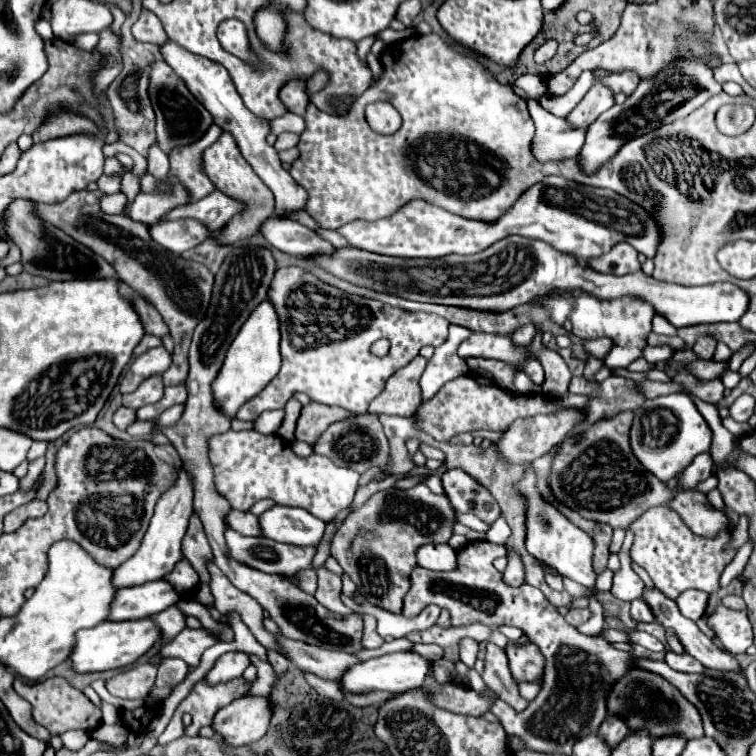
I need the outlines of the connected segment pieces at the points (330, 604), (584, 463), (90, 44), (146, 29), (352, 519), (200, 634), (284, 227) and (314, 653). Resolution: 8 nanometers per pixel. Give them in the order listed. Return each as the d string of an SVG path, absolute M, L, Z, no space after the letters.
M325 565L315 569L318 578L318 587L314 596L321 603L325 605L329 611L333 613L341 613L341 615L351 615L353 609L349 609L343 601L341 601L341 577L331 573Z
M623 411L613 419L597 421L589 431L571 437L561 445L549 477L551 489L559 501L581 513L585 519L609 523L611 527L629 527L643 511L655 505L669 505L675 493L661 479L643 471L629 443L633 413Z
M85 33L85 35L77 35L75 37L75 45L81 47L81 49L85 49L85 51L93 51L95 45L97 45L97 41L99 41L97 33Z
M141 11L139 21L133 25L133 37L137 41L155 43L155 45L163 45L167 41L167 35L161 27L161 21L151 11Z
M425 483L411 489L391 489L373 494L339 527L331 555L351 575L357 591L375 605L401 613L403 595L409 589L409 573L417 565L415 551L425 543L447 543L455 523L455 509L445 495L435 495Z
M185 627L177 637L159 649L159 654L180 658L189 666L196 667L199 665L204 651L218 641L204 628L195 630Z
M271 215L261 223L259 233L271 247L281 249L293 257L333 253L333 245L329 241L321 239L315 231L311 231L309 227L303 227L293 219L277 219L275 215Z
M265 617L265 629L273 631L273 635L277 635L277 645L281 647L283 655L297 669L301 669L305 673L313 673L321 679L335 681L341 677L341 673L347 667L351 667L353 663L359 661L353 655L343 653L343 651L331 651L331 649L323 649L323 647L313 647L309 643L301 643L297 639L285 639L279 633L279 627L269 617Z

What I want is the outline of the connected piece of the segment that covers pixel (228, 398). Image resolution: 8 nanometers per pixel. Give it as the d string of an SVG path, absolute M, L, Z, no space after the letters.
M263 301L243 323L235 341L231 343L225 363L221 365L221 373L213 381L213 403L235 419L239 407L253 399L277 373L281 367L281 353L279 353L279 319L269 301Z

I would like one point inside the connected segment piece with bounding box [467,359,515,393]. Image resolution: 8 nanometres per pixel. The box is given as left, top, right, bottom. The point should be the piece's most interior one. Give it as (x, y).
(501, 371)

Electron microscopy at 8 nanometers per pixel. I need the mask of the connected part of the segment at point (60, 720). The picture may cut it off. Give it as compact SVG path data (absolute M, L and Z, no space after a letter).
M53 677L53 679L43 679L43 681L23 681L15 679L15 691L27 699L33 705L33 719L49 729L51 735L61 735L69 729L95 729L101 721L101 711L75 687L71 687L65 679Z

